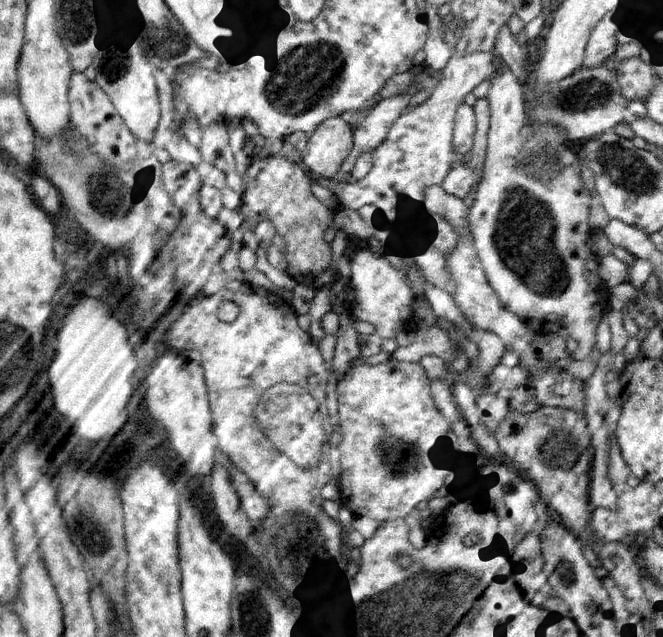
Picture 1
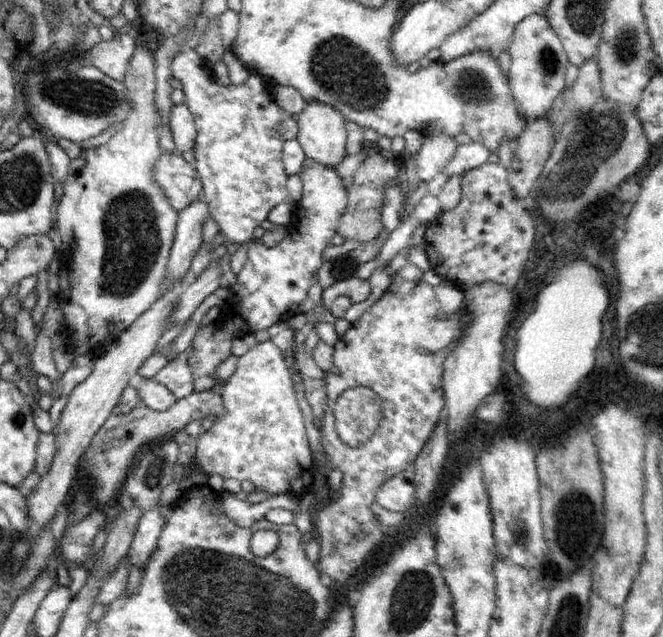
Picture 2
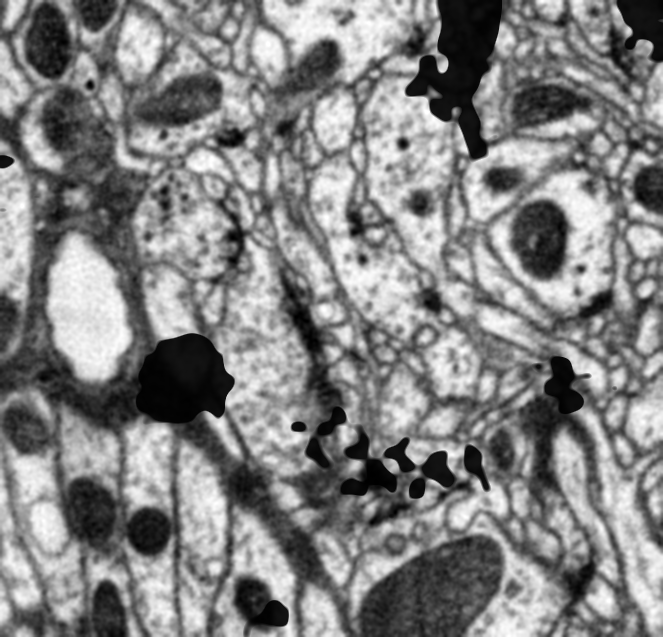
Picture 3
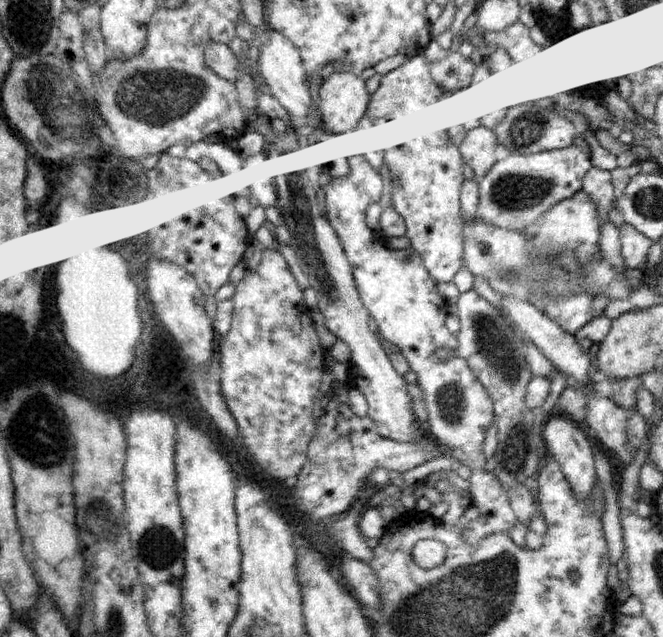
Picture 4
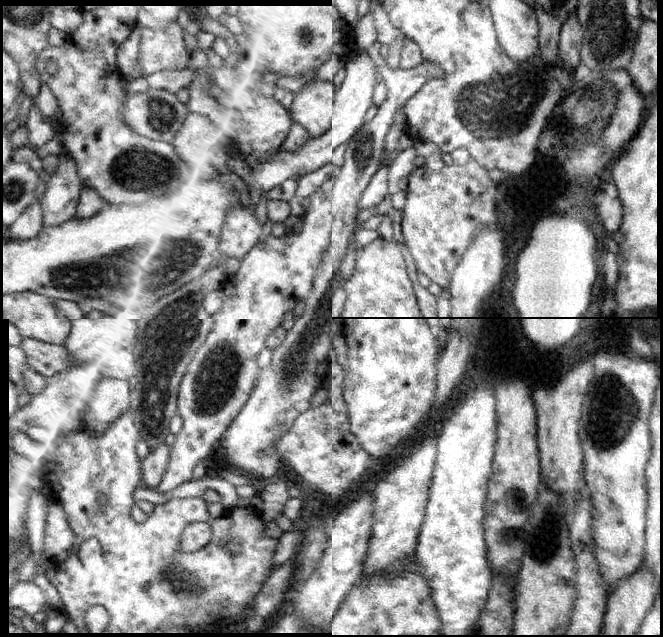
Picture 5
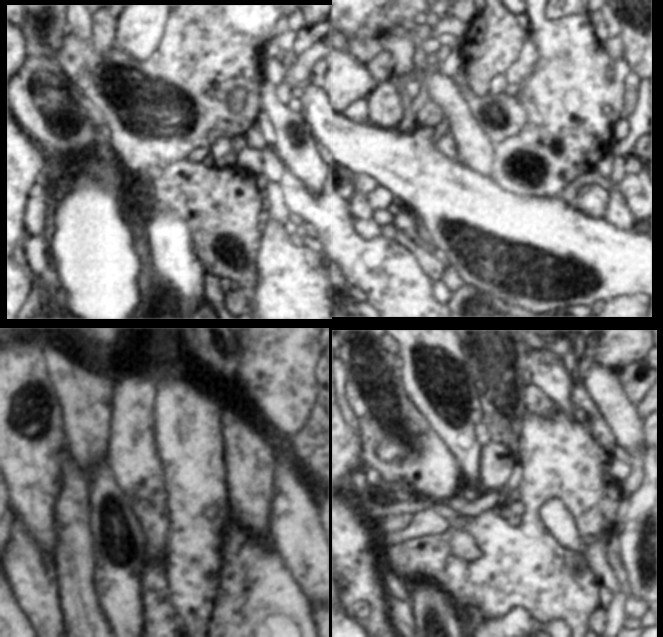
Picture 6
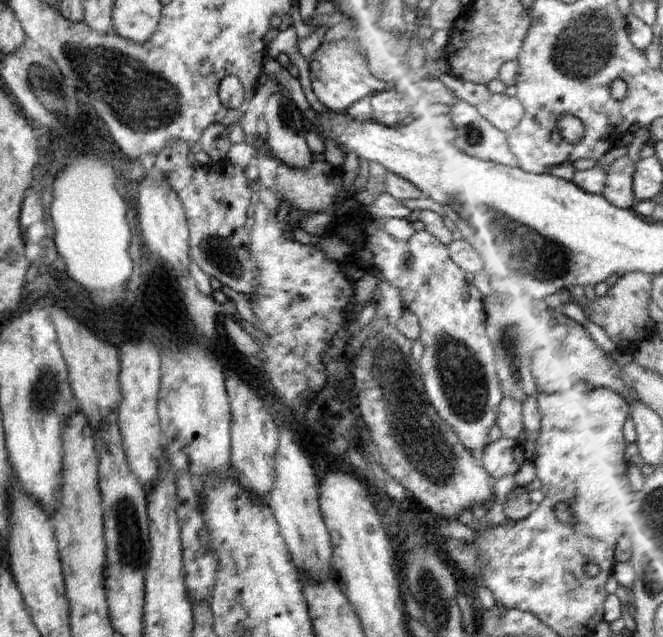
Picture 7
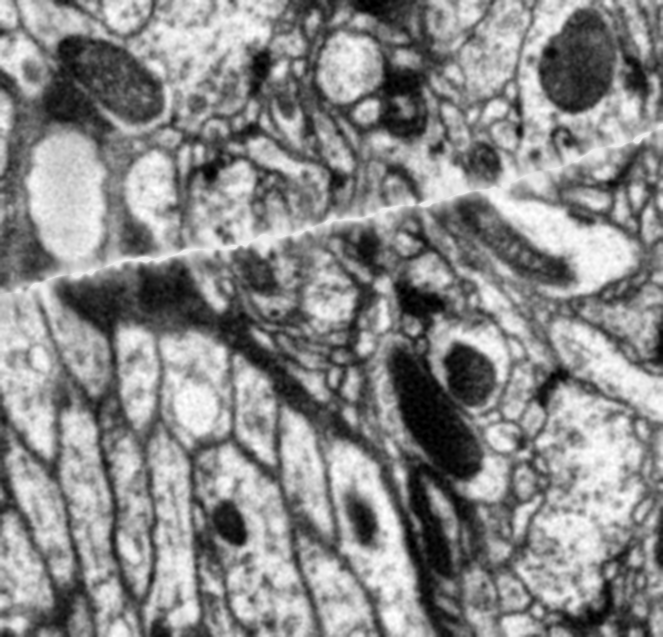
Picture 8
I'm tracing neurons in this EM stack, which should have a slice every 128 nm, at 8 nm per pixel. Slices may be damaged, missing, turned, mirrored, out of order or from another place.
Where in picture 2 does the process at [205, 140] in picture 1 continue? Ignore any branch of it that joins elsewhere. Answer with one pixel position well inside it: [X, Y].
[436, 150]

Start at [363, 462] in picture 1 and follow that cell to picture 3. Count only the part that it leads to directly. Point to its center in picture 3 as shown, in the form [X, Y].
[404, 406]

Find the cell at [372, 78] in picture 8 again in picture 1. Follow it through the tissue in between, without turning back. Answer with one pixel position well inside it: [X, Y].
[327, 151]

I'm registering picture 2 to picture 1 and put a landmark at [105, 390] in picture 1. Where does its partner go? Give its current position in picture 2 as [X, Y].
[543, 381]

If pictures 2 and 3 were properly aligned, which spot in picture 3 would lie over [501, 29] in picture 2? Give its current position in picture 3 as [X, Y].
[169, 34]

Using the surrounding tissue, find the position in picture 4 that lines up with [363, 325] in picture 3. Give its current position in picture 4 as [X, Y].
[372, 340]

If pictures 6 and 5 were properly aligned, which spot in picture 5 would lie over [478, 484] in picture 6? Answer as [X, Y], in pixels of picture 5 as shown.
[175, 476]

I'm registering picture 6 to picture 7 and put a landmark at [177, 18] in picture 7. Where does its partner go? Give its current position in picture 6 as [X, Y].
[180, 26]

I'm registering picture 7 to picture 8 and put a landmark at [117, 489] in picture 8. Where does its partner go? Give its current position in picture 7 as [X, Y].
[108, 508]

